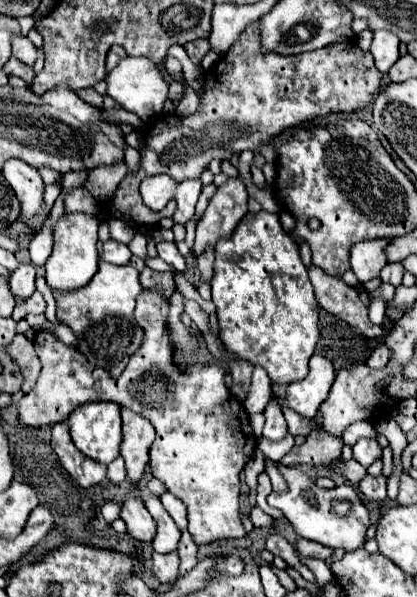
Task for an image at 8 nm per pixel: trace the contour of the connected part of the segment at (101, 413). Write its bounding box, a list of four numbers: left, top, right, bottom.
[68,403,122,465]

